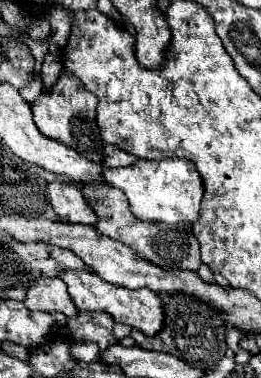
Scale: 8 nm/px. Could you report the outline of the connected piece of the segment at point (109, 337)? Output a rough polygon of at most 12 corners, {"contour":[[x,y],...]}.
{"contour":[[81,311],[67,319],[73,343],[97,343],[107,351],[117,341],[113,317]]}

